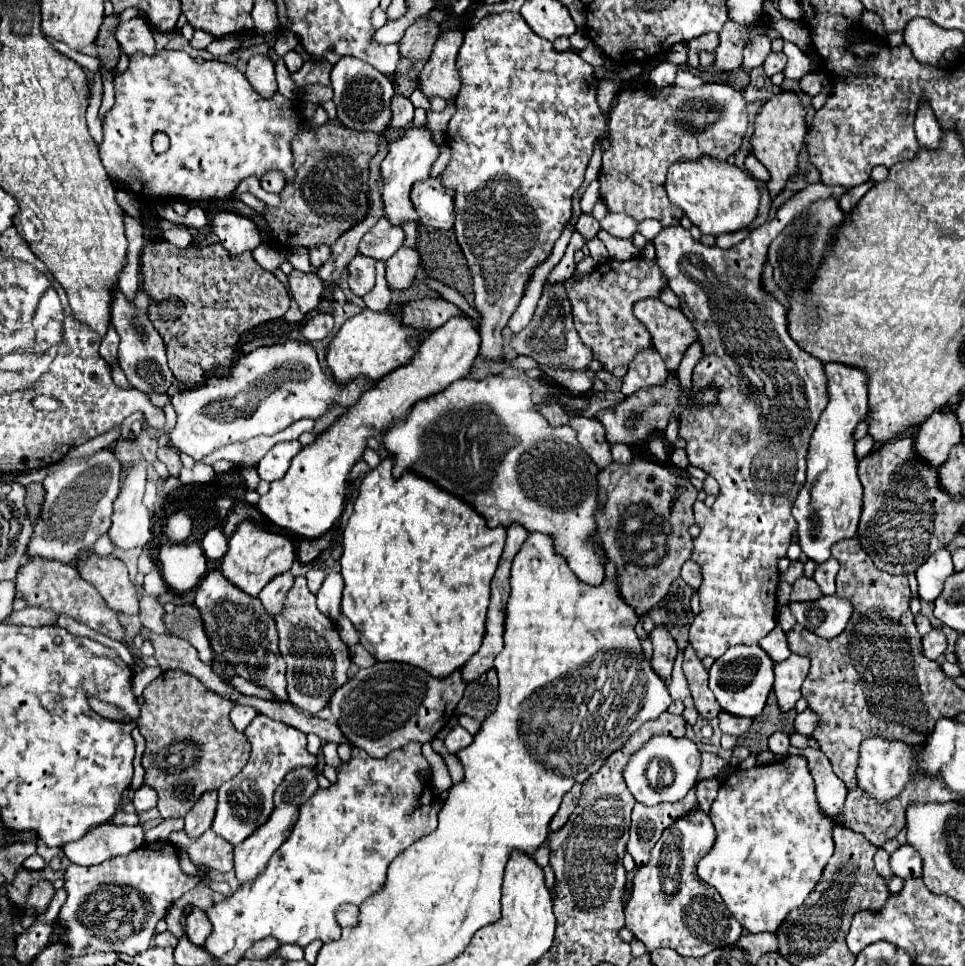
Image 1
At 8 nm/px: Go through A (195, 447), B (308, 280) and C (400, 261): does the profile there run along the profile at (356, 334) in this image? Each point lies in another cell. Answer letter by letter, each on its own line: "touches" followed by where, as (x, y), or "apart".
A: touches (350, 382)
B: apart
C: apart

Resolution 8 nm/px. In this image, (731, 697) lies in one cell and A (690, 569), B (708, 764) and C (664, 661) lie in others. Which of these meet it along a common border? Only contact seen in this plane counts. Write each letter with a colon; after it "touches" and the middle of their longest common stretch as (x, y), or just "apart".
A: apart
B: apart
C: apart

